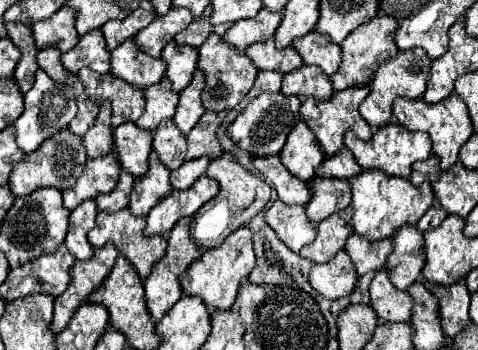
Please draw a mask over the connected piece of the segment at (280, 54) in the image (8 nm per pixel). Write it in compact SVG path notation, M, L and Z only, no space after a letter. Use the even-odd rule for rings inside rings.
M275 39L249 45L247 55L253 59L257 69L263 69L263 71L269 69L269 71L279 71L279 73L289 73L303 65L301 55L293 47L279 49L275 47Z

